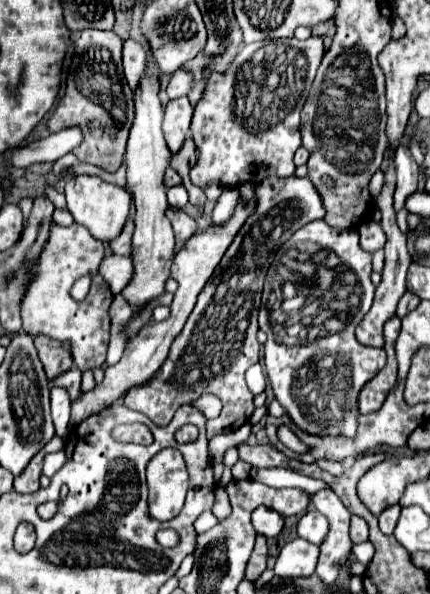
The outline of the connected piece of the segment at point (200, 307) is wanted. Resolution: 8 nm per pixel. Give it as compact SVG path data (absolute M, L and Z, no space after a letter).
M269 177L263 183L259 183L255 187L255 195L257 195L257 207L251 215L251 219L241 227L239 235L233 239L231 247L227 249L227 255L223 255L219 267L215 269L213 277L207 281L207 285L203 287L193 313L189 315L183 331L175 337L169 357L165 359L165 363L161 365L161 369L141 387L133 387L131 391L127 391L125 395L125 405L133 411L141 411L143 415L147 415L155 425L163 427L167 425L175 411L183 405L183 403L193 403L195 399L199 399L203 393L213 393L223 401L223 411L217 419L211 421L207 433L209 439L213 439L217 433L231 433L235 429L239 429L243 423L249 421L251 413L253 413L253 393L249 391L247 383L245 383L245 371L255 365L259 361L259 341L257 341L257 311L259 311L259 303L261 303L261 291L263 291L263 281L267 275L267 269L277 253L277 249L303 225L307 225L309 221L315 219L323 219L325 209L321 205L321 197L317 193L317 189L311 185L311 181L307 177L299 179L299 177L287 177L287 179L279 179L279 177Z

